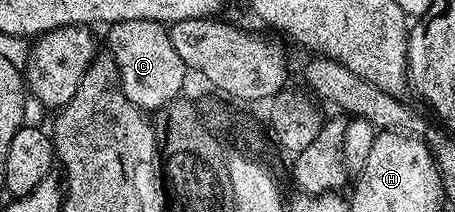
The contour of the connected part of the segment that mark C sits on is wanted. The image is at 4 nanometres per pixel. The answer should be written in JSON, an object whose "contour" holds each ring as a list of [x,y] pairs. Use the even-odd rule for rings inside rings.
{"contour":[[[112,22],[106,27],[106,49],[113,56],[119,69],[119,84],[123,87],[125,96],[134,106],[144,112],[162,111],[172,101],[184,93],[183,81],[189,77],[186,64],[177,56],[177,48],[173,48],[168,27],[162,22]]]}

